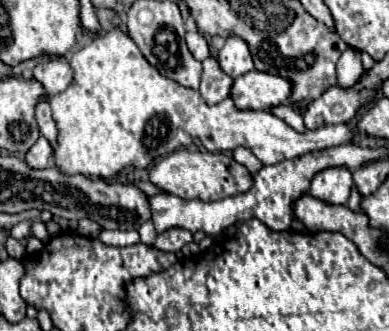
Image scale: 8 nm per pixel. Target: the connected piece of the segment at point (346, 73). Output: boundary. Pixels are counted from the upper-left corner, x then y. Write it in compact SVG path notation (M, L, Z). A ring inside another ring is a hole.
M354 48L344 50L336 66L338 66L338 80L336 80L338 84L336 86L340 86L342 90L354 86L364 72L362 62L360 62L360 52L354 50Z

